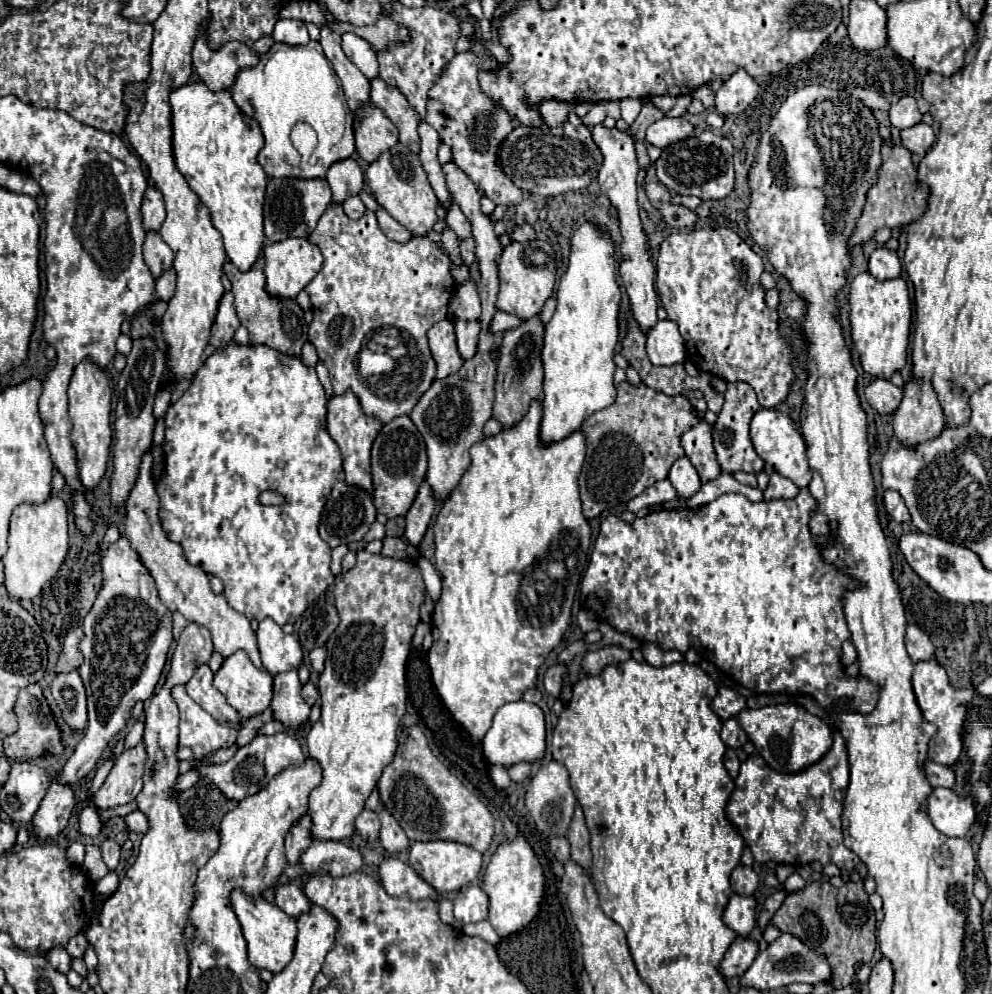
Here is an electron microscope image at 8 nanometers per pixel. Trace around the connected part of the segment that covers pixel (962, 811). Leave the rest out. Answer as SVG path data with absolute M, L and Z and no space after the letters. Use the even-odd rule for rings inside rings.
M936 788L928 798L928 816L946 836L966 836L976 820L972 796L962 796L948 788Z

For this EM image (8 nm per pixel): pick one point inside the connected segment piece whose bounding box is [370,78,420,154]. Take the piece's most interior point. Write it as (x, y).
(390, 100)

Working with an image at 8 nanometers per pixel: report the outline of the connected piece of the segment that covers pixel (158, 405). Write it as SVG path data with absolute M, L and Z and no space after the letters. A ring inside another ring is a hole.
M162 388L156 396L156 402L154 402L154 418L160 420L164 416L164 412L168 410L168 406L170 406L170 390Z

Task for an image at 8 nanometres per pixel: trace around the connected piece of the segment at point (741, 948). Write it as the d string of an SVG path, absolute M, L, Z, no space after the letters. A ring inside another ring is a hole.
M738 936L728 948L728 952L720 964L720 972L726 978L742 976L752 966L756 954L758 954L758 942L752 938Z

